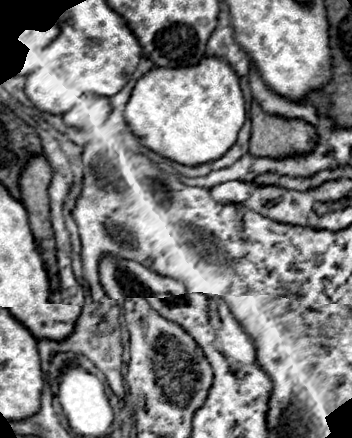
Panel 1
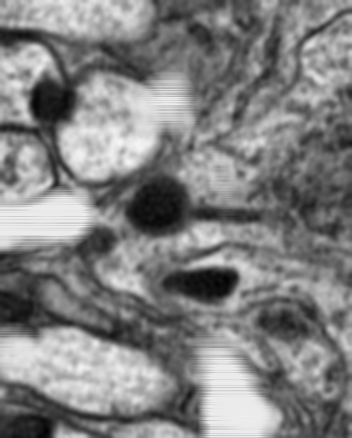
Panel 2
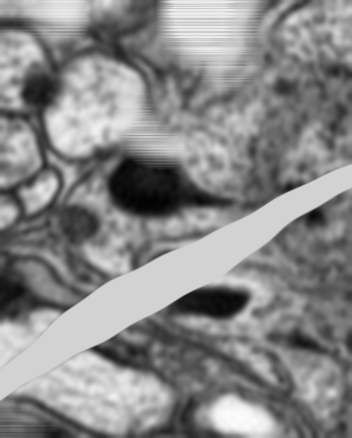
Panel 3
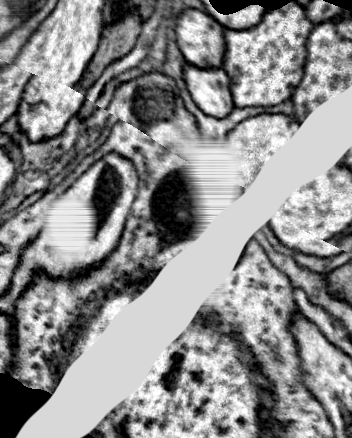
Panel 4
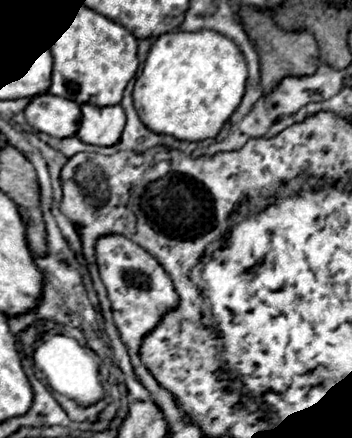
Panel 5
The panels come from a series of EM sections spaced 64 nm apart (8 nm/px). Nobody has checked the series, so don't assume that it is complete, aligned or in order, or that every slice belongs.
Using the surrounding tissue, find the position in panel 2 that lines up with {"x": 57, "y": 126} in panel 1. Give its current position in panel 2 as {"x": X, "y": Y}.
{"x": 31, "y": 249}

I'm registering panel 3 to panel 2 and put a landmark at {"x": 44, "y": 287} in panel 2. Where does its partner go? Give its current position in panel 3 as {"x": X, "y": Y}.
{"x": 34, "y": 270}

